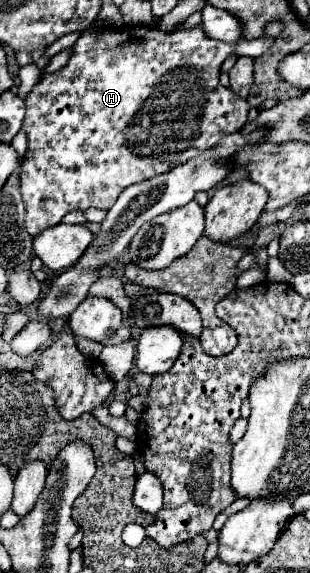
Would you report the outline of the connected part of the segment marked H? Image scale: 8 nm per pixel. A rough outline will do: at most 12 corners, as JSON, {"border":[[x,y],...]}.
{"border":[[88,27],[24,99],[30,235],[236,133],[236,47]]}

